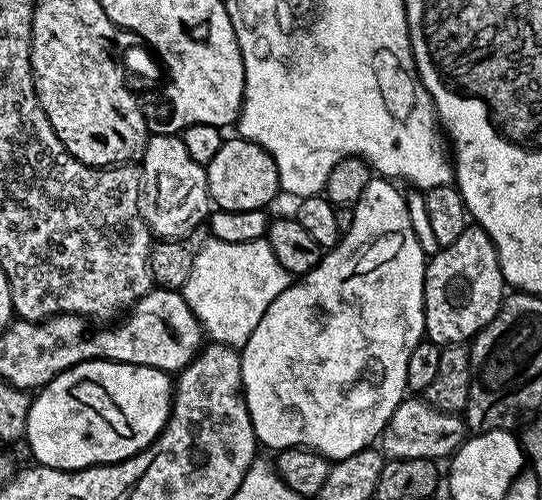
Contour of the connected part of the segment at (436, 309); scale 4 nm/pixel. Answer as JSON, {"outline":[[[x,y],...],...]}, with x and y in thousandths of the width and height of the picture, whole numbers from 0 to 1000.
{"outline":[[[867,448],[860,452],[854,472],[847,472],[847,480],[839,480],[839,488],[825,488],[812,494],[806,506],[790,518],[784,534],[784,676],[793,684],[808,688],[858,688],[876,674],[889,656],[910,638],[913,624],[921,624],[924,606],[935,588],[935,566],[932,554],[924,548],[921,536],[921,512],[913,504],[913,488],[906,480],[906,472],[899,472],[899,464],[891,454]]]}

